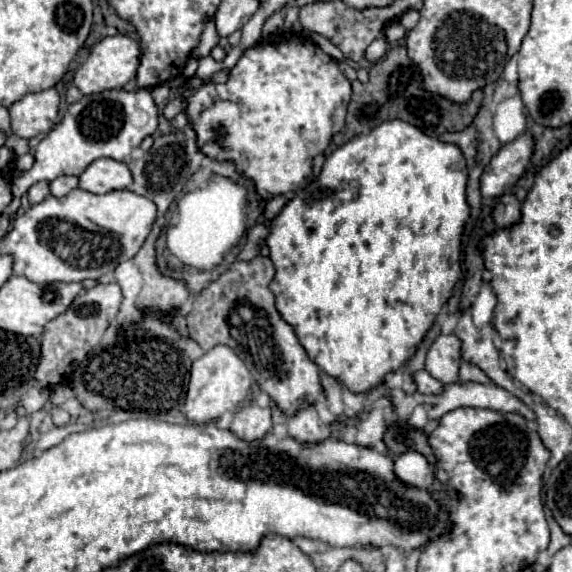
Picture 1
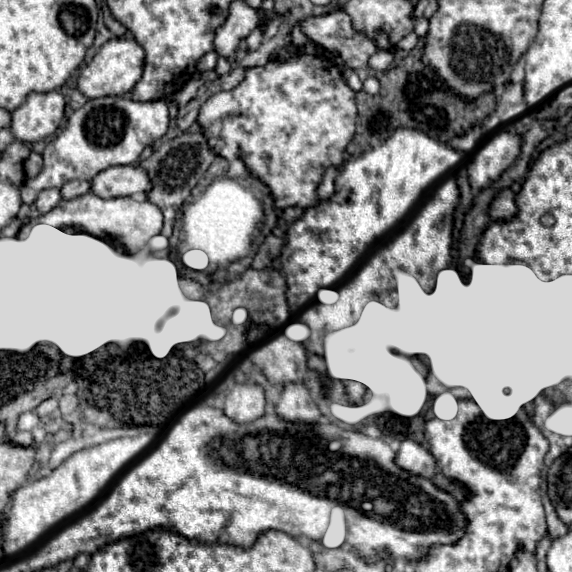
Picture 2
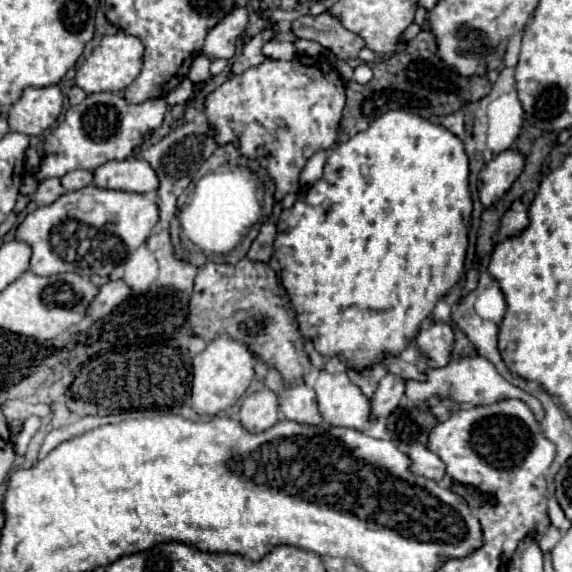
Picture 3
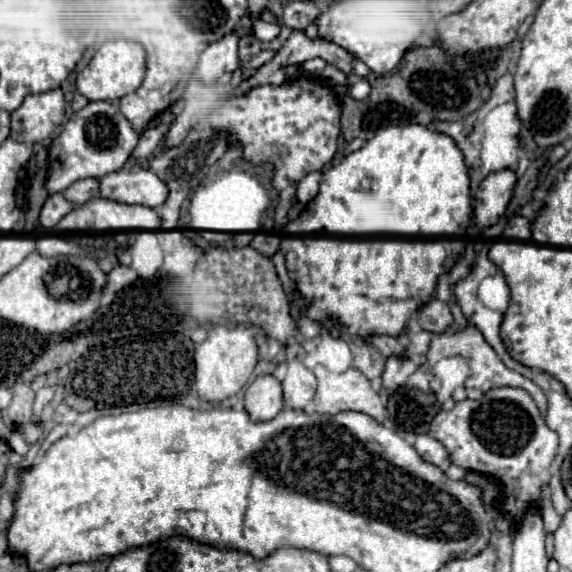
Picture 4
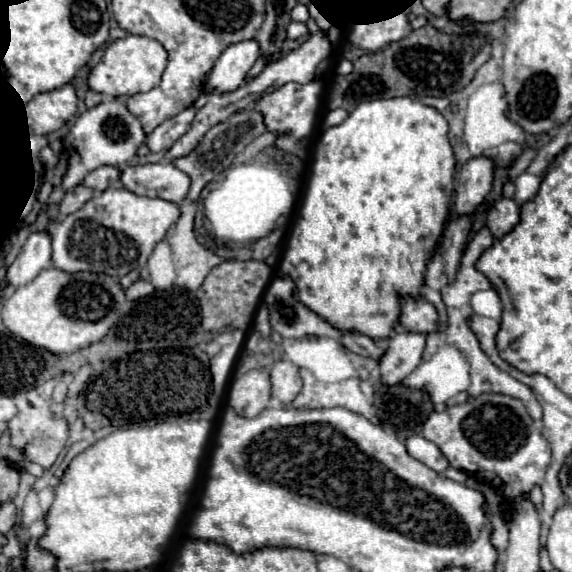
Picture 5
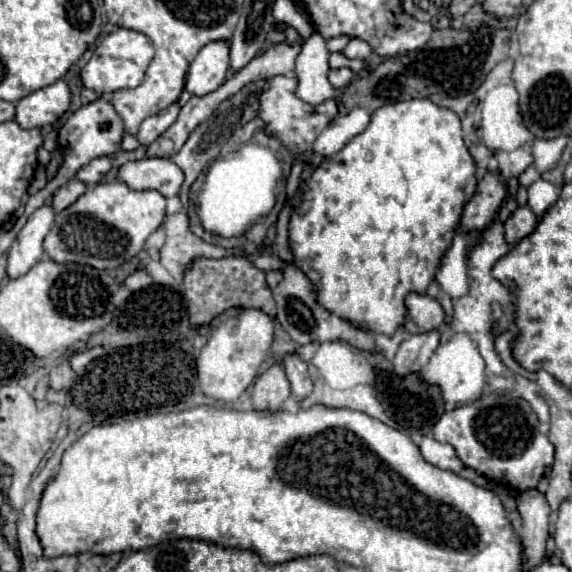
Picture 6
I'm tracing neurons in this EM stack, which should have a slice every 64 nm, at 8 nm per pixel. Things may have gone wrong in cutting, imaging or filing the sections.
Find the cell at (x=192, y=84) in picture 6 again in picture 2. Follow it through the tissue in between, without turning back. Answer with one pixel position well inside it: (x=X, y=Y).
(x=243, y=19)

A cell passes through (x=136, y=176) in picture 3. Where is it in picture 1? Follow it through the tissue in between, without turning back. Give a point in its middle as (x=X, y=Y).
(x=103, y=176)

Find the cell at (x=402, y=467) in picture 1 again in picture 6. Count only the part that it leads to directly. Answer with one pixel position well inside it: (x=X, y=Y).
(x=443, y=456)

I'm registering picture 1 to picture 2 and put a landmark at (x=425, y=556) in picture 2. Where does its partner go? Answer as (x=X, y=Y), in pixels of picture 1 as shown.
(x=430, y=562)

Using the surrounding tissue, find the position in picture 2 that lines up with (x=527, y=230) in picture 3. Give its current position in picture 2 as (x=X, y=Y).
(x=519, y=220)

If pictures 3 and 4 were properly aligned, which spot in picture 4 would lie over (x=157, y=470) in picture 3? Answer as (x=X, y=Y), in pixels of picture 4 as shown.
(x=157, y=464)

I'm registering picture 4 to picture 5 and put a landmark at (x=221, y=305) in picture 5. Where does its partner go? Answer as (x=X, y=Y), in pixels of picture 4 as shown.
(x=210, y=292)

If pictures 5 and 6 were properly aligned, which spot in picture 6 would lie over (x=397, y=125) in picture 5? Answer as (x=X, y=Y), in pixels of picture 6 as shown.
(x=415, y=132)

